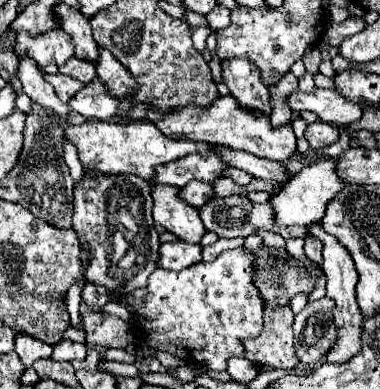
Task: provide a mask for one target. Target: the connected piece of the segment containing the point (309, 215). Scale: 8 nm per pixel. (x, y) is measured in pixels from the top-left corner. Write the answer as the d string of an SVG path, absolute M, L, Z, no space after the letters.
M318 161L310 167L304 167L294 175L290 183L282 187L282 191L278 191L270 199L276 211L276 221L280 225L304 225L304 227L312 225L314 221L320 221L324 217L326 203L330 203L330 199L334 199L342 191L342 187L344 183L338 179L332 161Z

